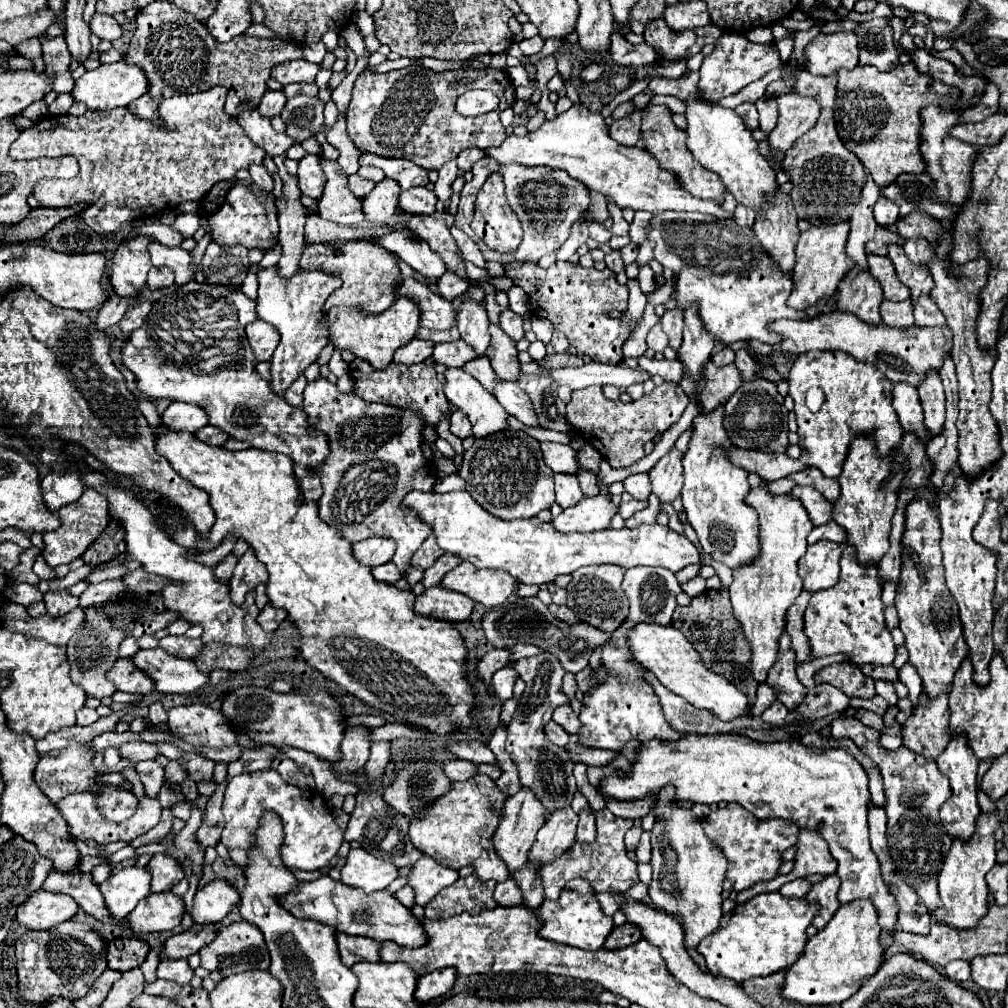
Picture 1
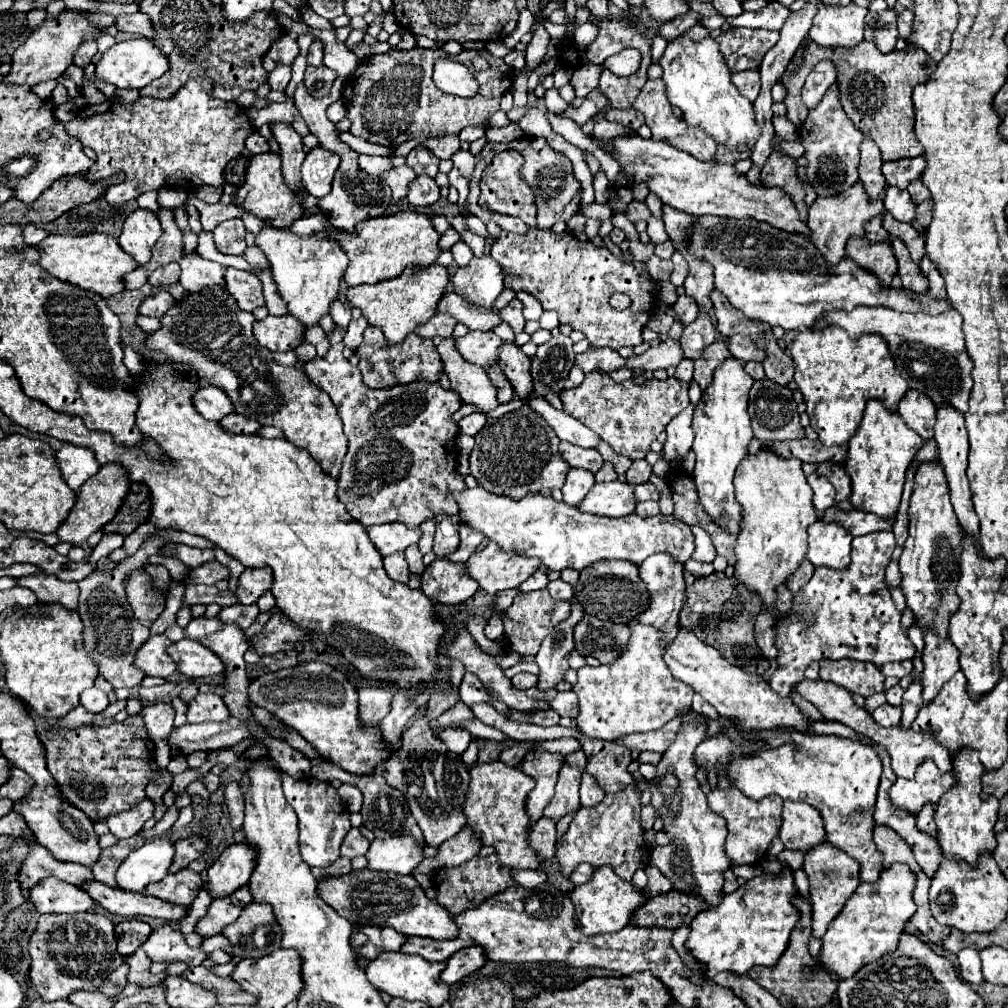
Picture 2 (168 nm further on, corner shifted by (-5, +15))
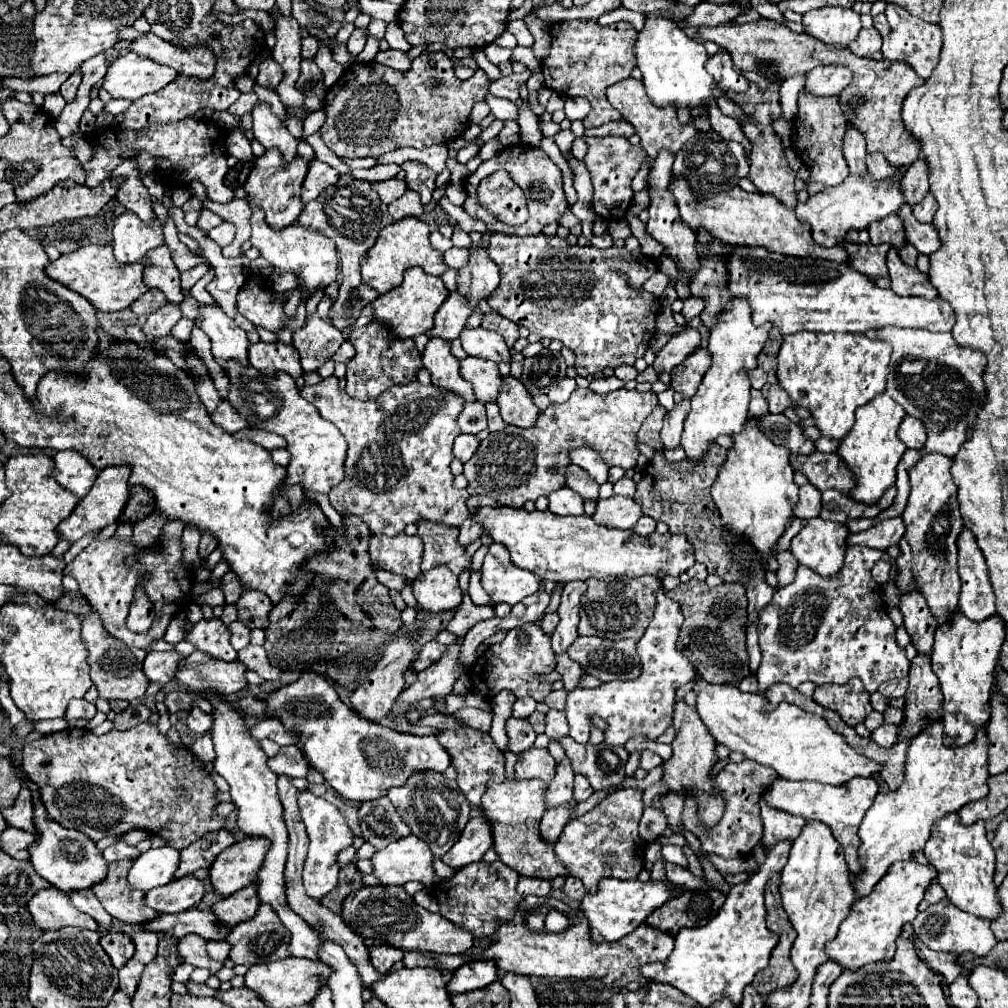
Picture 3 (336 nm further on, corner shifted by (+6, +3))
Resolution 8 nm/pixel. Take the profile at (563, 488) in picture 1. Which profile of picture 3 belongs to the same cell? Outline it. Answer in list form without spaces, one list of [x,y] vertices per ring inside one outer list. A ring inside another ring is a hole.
[[[567,487],[553,491],[547,499],[549,499],[549,511],[553,515],[561,515],[561,517],[583,515],[583,499]]]

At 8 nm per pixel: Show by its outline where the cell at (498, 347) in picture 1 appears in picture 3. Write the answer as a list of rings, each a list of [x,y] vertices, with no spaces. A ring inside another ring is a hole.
[[[503,377],[503,389],[497,397],[501,417],[507,425],[529,429],[539,417],[537,405],[531,401],[531,395],[515,377]]]

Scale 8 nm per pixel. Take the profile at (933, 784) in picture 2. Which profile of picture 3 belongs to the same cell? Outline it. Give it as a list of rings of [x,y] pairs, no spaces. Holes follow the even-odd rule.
[[[941,721],[925,727],[925,731],[921,731],[917,737],[913,737],[909,741],[909,753],[907,753],[907,765],[905,765],[905,779],[903,785],[897,791],[887,791],[887,793],[879,793],[871,805],[871,809],[867,811],[861,827],[859,827],[859,863],[861,863],[861,873],[859,877],[851,879],[853,891],[855,891],[855,899],[863,899],[865,895],[869,895],[873,891],[873,887],[881,881],[881,877],[887,873],[887,869],[895,863],[895,861],[911,861],[915,857],[915,853],[925,849],[925,841],[929,841],[931,837],[931,829],[933,825],[949,815],[959,811],[963,805],[983,799],[987,795],[987,735],[985,729],[977,731],[975,741],[971,741],[965,747],[945,747],[943,745],[943,725]]]

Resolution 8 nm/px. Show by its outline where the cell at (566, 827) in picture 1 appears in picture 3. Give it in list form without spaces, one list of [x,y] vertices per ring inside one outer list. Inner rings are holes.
[[[563,759],[561,763],[557,763],[557,773],[549,783],[549,791],[545,793],[547,807],[557,807],[573,799],[573,777],[575,773],[569,765],[569,759]]]

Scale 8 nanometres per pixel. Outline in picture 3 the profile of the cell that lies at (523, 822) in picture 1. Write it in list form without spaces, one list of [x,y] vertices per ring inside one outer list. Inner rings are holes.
[[[529,747],[517,755],[515,763],[515,777],[517,779],[543,779],[551,783],[555,775],[555,759],[549,755],[547,749]]]

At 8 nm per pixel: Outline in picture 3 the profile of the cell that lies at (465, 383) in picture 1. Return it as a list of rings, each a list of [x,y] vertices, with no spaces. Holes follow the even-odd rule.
[[[431,337],[425,345],[425,351],[421,353],[423,367],[431,373],[431,381],[437,387],[451,389],[457,395],[461,395],[465,401],[475,401],[473,387],[469,381],[461,377],[461,365],[459,359],[451,353],[451,343],[441,337]]]

